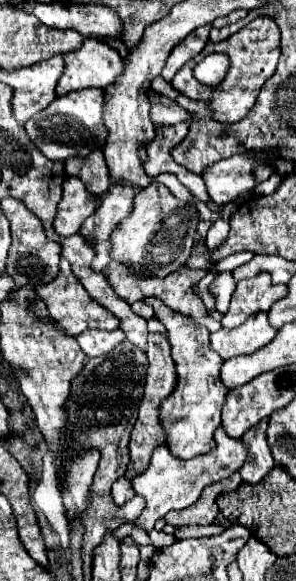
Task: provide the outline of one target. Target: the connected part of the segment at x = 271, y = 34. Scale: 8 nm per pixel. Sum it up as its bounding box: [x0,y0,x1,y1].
[170,17,280,125]

